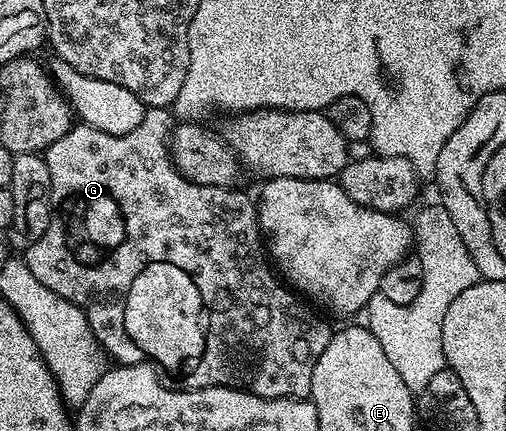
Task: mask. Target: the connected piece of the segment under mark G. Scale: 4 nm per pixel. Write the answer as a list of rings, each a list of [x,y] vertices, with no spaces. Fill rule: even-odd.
[[[146,107],[143,122],[139,122],[139,126],[131,130],[131,134],[105,134],[103,130],[95,130],[89,124],[77,122],[67,134],[63,134],[63,138],[59,138],[59,142],[51,142],[43,155],[47,170],[51,170],[53,217],[44,234],[38,240],[32,241],[28,245],[30,248],[23,253],[25,265],[31,270],[31,274],[35,274],[35,278],[39,278],[39,282],[43,282],[43,286],[47,286],[47,290],[55,290],[55,294],[78,304],[85,311],[95,338],[112,359],[113,356],[117,359],[114,361],[118,365],[150,363],[162,373],[169,372],[168,379],[182,390],[223,386],[241,388],[245,392],[263,397],[264,400],[304,400],[311,390],[311,374],[315,374],[315,362],[319,362],[319,354],[327,350],[327,342],[332,338],[334,329],[329,328],[327,321],[320,320],[308,308],[310,305],[304,299],[294,295],[271,267],[263,247],[261,224],[257,221],[254,197],[233,188],[196,184],[176,168],[171,155],[174,127],[175,120],[169,108]]]

